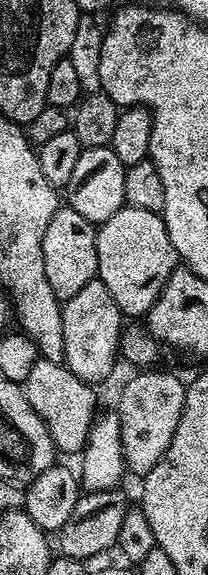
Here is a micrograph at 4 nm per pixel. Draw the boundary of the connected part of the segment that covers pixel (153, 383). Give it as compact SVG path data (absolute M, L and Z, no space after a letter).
M140 371L137 377L128 381L128 386L120 393L118 414L121 423L121 445L124 464L127 472L143 475L149 473L166 455L166 447L170 447L170 439L174 439L174 431L178 431L178 419L182 419L184 406L185 382L176 377L163 377L152 374L152 371Z

